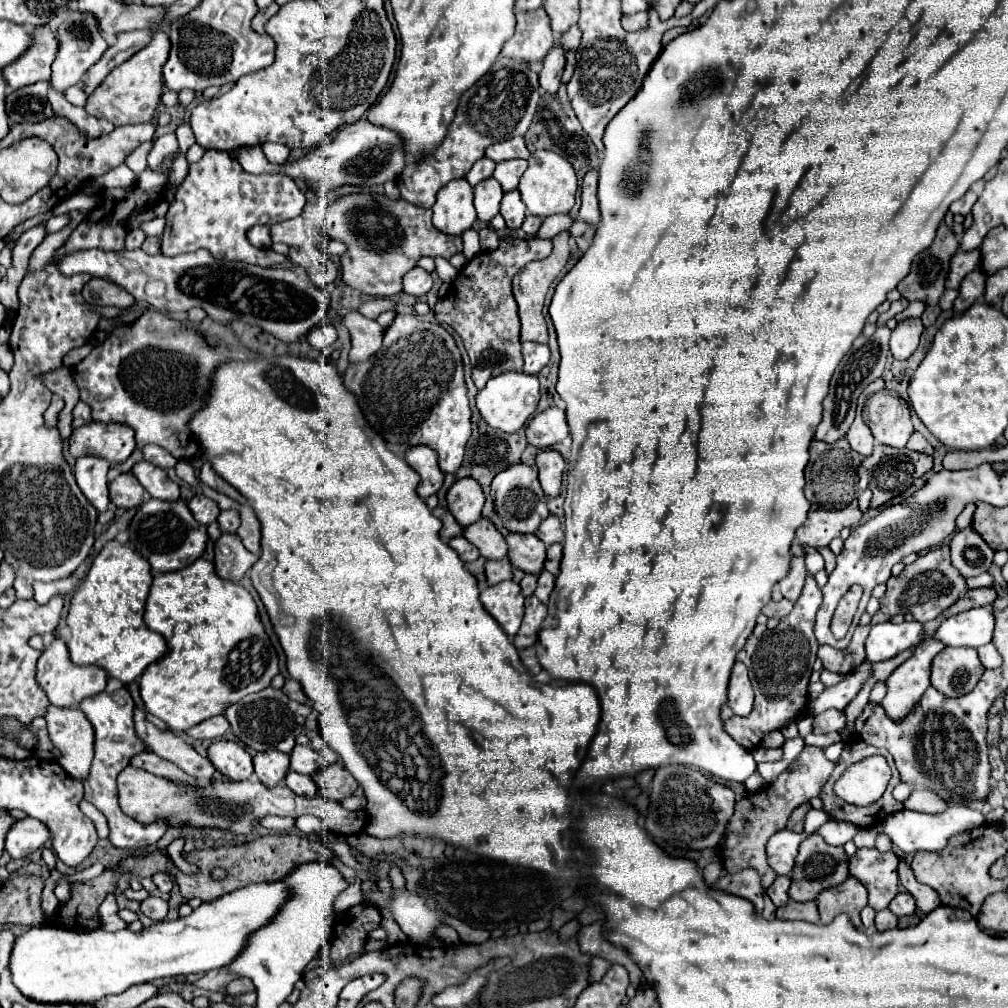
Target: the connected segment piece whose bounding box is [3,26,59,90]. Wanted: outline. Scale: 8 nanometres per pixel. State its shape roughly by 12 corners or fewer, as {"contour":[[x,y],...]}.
{"contour":[[47,26],[31,32],[31,48],[3,68],[9,90],[50,84],[59,50]]}

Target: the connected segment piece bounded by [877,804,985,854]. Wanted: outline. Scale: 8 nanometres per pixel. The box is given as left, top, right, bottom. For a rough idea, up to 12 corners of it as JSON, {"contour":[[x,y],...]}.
{"contour":[[963,804],[941,814],[899,810],[877,830],[905,854],[939,852],[985,824]]}

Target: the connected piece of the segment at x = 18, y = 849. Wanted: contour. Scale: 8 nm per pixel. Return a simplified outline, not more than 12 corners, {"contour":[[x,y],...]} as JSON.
{"contour":[[41,820],[15,822],[5,850],[15,860],[45,846],[51,832]]}

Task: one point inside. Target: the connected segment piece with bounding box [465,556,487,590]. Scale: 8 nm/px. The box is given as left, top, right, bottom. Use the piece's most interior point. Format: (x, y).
(476, 568)

